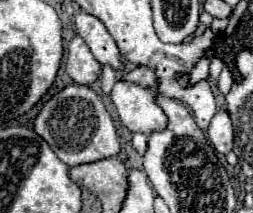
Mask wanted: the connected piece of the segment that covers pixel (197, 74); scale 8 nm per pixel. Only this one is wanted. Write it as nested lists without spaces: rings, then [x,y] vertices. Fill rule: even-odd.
[[[200,58],[198,64],[192,68],[192,72],[190,72],[190,76],[188,76],[186,82],[188,82],[190,86],[194,86],[196,82],[206,80],[206,78],[208,78],[208,64],[210,64],[210,58]]]

